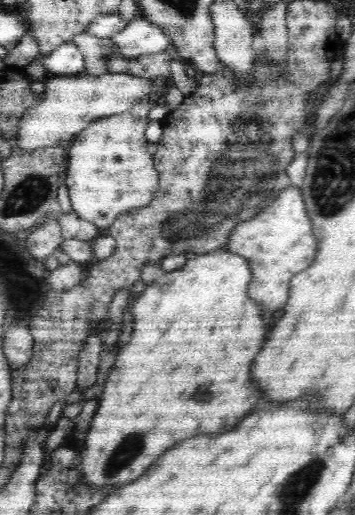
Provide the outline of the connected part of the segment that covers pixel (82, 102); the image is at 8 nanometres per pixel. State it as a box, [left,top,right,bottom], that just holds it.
[16,72,153,151]

